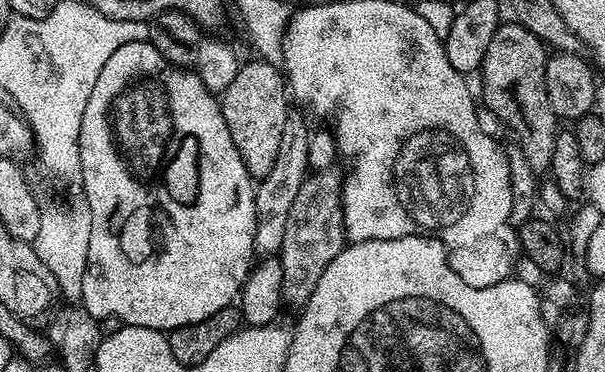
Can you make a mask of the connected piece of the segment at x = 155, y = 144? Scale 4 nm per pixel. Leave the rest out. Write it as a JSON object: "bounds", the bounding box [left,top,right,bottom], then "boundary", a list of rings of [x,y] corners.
{"bounds":[80,41,256,331],"boundary":[[[148,41],[126,43],[106,59],[106,67],[90,91],[86,111],[82,111],[80,128],[80,171],[82,192],[90,207],[90,243],[88,244],[88,269],[82,275],[83,308],[97,319],[117,317],[117,322],[138,327],[150,327],[161,331],[171,331],[210,319],[218,311],[229,308],[239,298],[244,281],[254,264],[254,227],[256,226],[256,190],[254,179],[249,175],[242,155],[234,145],[227,130],[220,102],[202,83],[195,71],[188,67],[170,64]]]}

